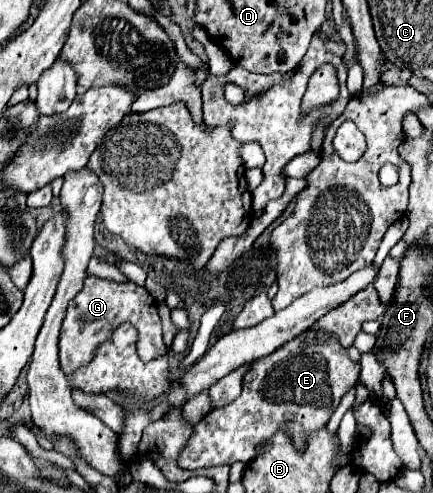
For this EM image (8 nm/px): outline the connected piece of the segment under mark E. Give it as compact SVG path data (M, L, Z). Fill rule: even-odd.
M308 331L302 337L284 343L284 347L276 349L272 355L264 359L256 359L256 363L252 363L252 369L244 375L242 393L238 399L234 399L226 407L210 411L196 425L196 439L192 439L192 443L182 451L180 467L194 471L202 467L232 465L236 461L242 461L244 465L248 465L252 463L252 459L258 457L256 447L264 445L276 431L290 433L294 449L304 451L312 431L318 431L328 423L330 415L340 405L340 399L356 385L358 373L360 373L360 363L352 361L344 353L344 347L338 343L338 339L330 337L328 341L318 341L318 335L314 331Z

